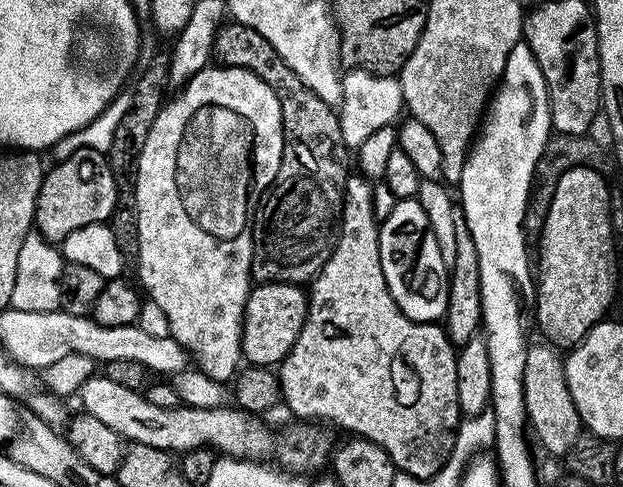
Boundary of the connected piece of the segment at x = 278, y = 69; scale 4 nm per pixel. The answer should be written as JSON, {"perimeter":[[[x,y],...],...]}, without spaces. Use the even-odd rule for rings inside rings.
{"perimeter":[[[234,22],[224,23],[215,33],[213,56],[220,65],[244,68],[257,74],[257,78],[264,80],[277,94],[283,115],[283,161],[277,170],[275,181],[267,189],[254,213],[251,226],[252,281],[259,284],[299,284],[310,281],[331,256],[333,241],[337,235],[337,221],[343,207],[345,175],[343,176],[338,158],[334,156],[335,140],[337,144],[340,139],[336,109],[326,104],[312,88],[305,86],[301,77],[279,57],[277,50],[273,50],[273,46],[269,46],[269,42],[249,26]]]}

